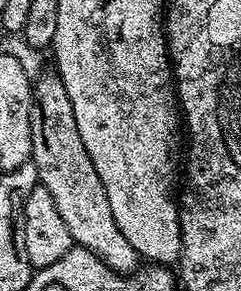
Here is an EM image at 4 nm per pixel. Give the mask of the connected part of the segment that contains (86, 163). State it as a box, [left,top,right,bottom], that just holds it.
[30,70,138,273]

